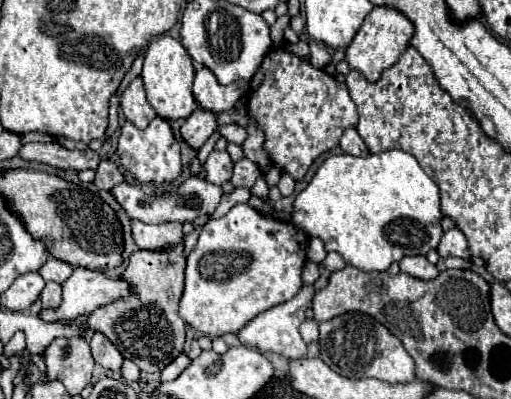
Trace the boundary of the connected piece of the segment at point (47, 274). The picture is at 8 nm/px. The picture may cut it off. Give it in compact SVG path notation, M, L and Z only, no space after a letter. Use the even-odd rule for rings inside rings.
M49 258L49 260L41 266L39 274L41 274L45 280L53 280L53 282L57 282L57 284L63 284L65 278L69 278L69 274L73 274L73 266L69 266L67 262L61 262L61 260L57 260L57 258Z

